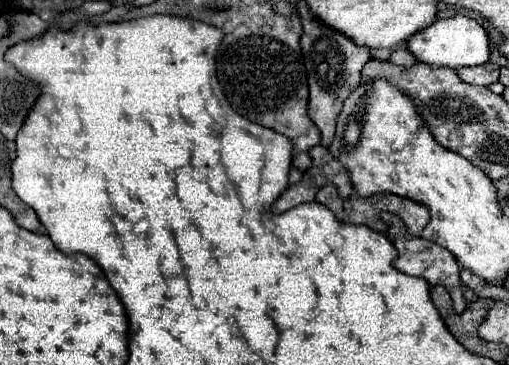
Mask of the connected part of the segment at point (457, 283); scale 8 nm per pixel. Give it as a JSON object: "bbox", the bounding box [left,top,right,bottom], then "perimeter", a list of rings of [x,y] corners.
{"bbox":[383,213,465,313],"perimeter":[[[383,213],[383,219],[389,223],[389,239],[393,243],[393,247],[397,249],[399,257],[393,261],[393,267],[397,267],[401,273],[407,273],[407,275],[415,275],[415,277],[423,277],[431,287],[435,285],[443,285],[451,299],[453,299],[453,309],[457,313],[463,313],[465,311],[465,297],[463,297],[463,291],[461,291],[461,279],[459,279],[459,265],[455,261],[455,257],[439,247],[437,243],[431,243],[427,239],[421,239],[421,237],[411,237],[411,235],[405,235],[405,227],[401,227],[401,219],[397,219],[397,215],[385,215]]]}

